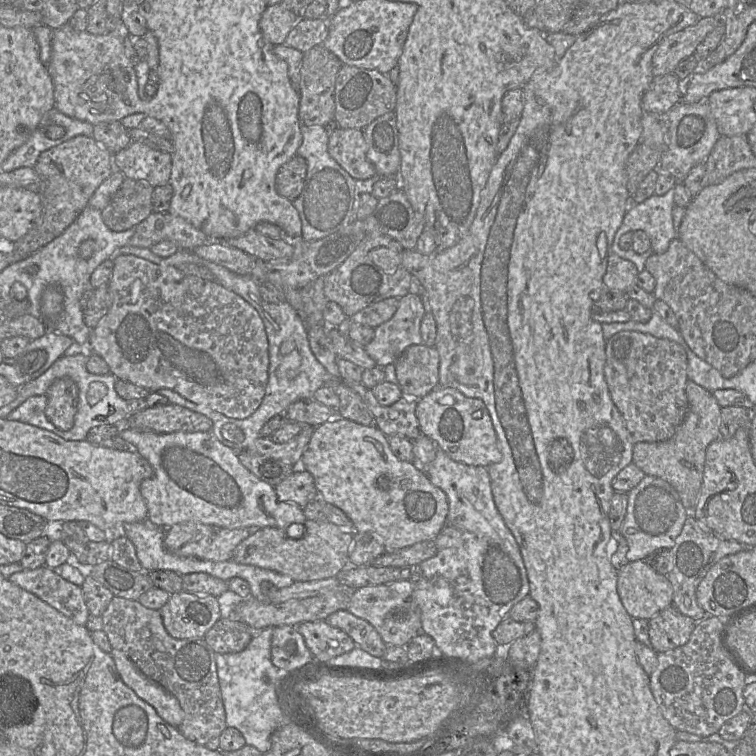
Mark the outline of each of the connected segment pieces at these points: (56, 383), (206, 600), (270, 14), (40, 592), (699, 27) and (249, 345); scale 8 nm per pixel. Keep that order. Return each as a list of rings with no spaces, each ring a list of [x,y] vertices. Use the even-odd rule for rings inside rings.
[[[64,376],[54,380],[45,394],[46,417],[58,429],[70,430],[74,425],[79,401],[77,384],[70,377]]]
[[[180,591],[170,595],[159,610],[163,625],[176,639],[204,638],[206,632],[225,615],[223,599]]]
[[[282,2],[267,6],[261,15],[259,28],[263,37],[273,45],[285,42],[288,33],[300,16],[289,10]]]
[[[44,565],[22,570],[12,574],[8,580],[34,594],[75,624],[86,625],[90,613],[82,588],[56,574],[53,569]]]
[[[704,17],[692,26],[666,37],[652,58],[654,77],[673,73],[682,60],[694,55],[697,46],[718,24],[718,17]]]
[[[118,254],[113,257],[113,271],[108,283],[111,291],[111,306],[98,324],[91,329],[87,351],[102,357],[110,372],[119,380],[124,380],[143,387],[150,392],[167,388],[180,394],[187,400],[208,407],[226,417],[246,419],[260,406],[268,382],[269,351],[268,338],[259,313],[241,296],[226,289],[214,280],[204,280],[185,274],[174,266],[162,266],[132,254]]]

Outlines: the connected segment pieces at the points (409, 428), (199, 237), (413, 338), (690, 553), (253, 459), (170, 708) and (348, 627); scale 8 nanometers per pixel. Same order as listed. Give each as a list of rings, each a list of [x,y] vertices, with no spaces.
[[[343,381],[346,386],[357,393],[363,403],[373,415],[375,426],[386,436],[400,436],[414,440],[421,435],[419,424],[415,415],[417,400],[402,396],[391,406],[380,405],[362,382]]]
[[[152,212],[136,226],[128,245],[150,248],[164,240],[174,242],[179,249],[190,251],[211,241],[202,231],[180,216],[169,212]]]
[[[409,292],[399,299],[394,315],[374,328],[373,339],[364,346],[377,366],[395,364],[408,347],[422,344],[420,323],[425,312],[425,305],[416,293]]]
[[[689,515],[683,525],[682,531],[676,539],[675,545],[671,548],[671,568],[667,577],[673,588],[673,606],[675,606],[682,614],[689,616],[696,622],[707,616],[706,611],[699,605],[696,597],[696,591],[699,583],[702,581],[708,570],[720,559],[725,556],[732,555],[748,548],[755,546],[747,546],[746,544],[735,540],[724,539],[716,536],[710,530],[703,527],[694,516]]]
[[[247,450],[239,452],[238,459],[245,468],[272,487],[294,471],[294,466],[291,464],[268,456],[250,453]]]
[[[113,649],[111,655],[122,681],[150,704],[165,722],[176,728],[180,726],[184,712],[176,697],[146,677],[123,652]]]
[[[338,610],[325,619],[332,627],[343,630],[365,652],[382,658],[386,650],[386,643],[376,629],[366,620],[358,618],[348,610]]]

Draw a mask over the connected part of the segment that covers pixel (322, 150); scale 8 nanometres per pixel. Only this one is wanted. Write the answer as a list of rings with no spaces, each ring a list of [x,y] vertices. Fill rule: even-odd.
[[[301,124],[302,143],[297,155],[307,163],[307,173],[301,194],[292,201],[301,220],[301,240],[313,242],[327,237],[353,220],[353,202],[356,180],[329,154],[329,132],[324,126]]]

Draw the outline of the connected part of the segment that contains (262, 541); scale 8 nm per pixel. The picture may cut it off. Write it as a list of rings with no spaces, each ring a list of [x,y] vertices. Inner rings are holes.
[[[306,519],[306,521],[304,522],[303,525],[305,527],[305,533],[304,533],[304,536],[300,539],[289,538],[286,535],[286,530],[285,529],[276,528],[276,527],[259,528],[258,530],[254,531],[253,534],[251,534],[249,537],[247,537],[246,539],[244,539],[242,542],[240,542],[238,544],[238,546],[233,551],[232,559],[235,562],[240,563],[240,564],[253,565],[253,566],[257,566],[257,567],[260,567],[260,568],[272,570],[272,571],[275,571],[275,572],[280,573],[280,574],[288,575],[294,581],[297,581],[297,582],[315,581],[315,580],[321,580],[321,579],[336,577],[336,575],[340,571],[345,569],[347,566],[353,566],[353,565],[349,564],[349,549],[351,547],[351,542],[352,542],[352,539],[353,539],[353,531],[340,528],[339,526],[337,526],[333,523],[330,523],[328,521],[319,522],[319,521]]]

